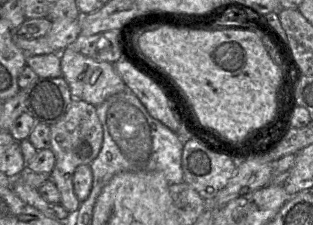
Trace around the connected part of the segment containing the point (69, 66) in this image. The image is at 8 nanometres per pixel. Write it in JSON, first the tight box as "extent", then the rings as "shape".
{"extent":[60,48,127,107],"shape":[[[65,48],[60,52],[60,62],[62,76],[70,87],[73,99],[81,99],[96,107],[110,96],[127,88],[120,75],[115,71],[112,63],[97,61],[71,48]]]}

